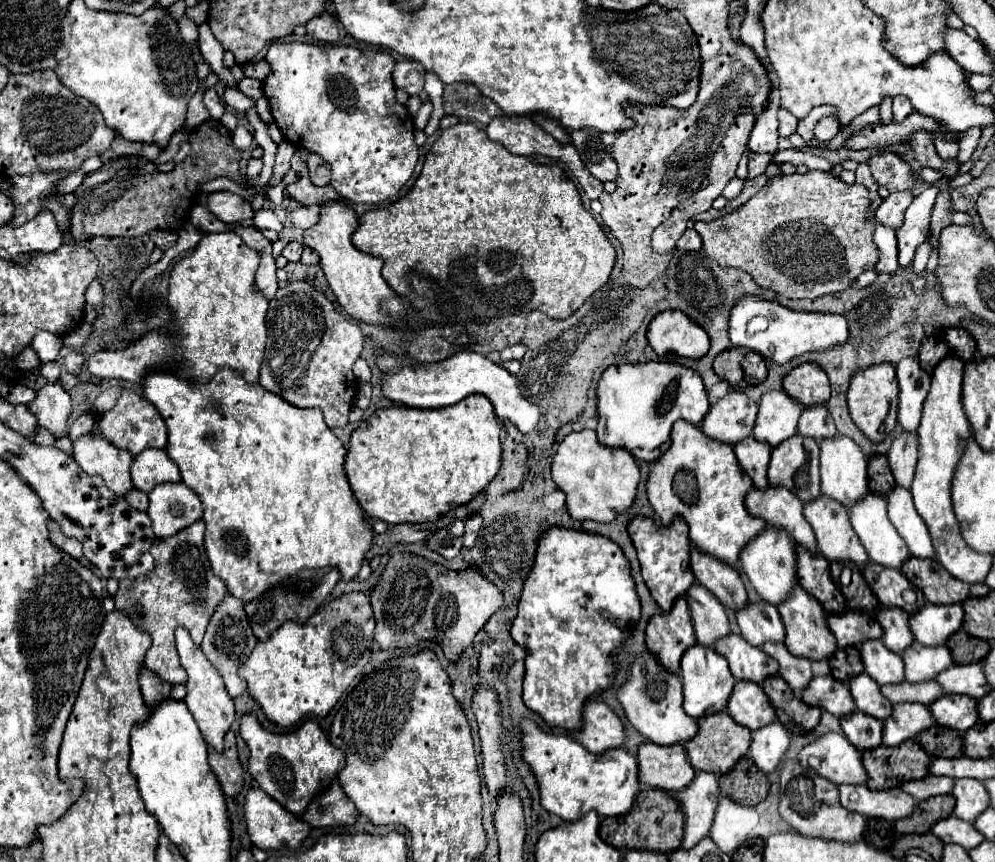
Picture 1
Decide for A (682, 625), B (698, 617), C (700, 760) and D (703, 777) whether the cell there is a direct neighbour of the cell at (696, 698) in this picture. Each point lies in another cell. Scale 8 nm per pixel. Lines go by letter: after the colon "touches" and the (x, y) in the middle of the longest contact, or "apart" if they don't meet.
A: touches (682, 656)
B: touches (703, 644)
C: touches (710, 714)
D: apart

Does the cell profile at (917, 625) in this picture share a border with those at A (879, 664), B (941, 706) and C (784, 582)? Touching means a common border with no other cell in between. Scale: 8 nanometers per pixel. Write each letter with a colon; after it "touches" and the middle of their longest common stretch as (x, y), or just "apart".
A: apart
B: apart
C: apart

